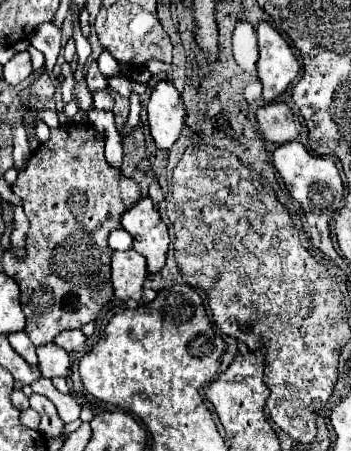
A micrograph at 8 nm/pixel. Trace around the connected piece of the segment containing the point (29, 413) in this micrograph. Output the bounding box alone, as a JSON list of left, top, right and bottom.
[20,408,41,428]

